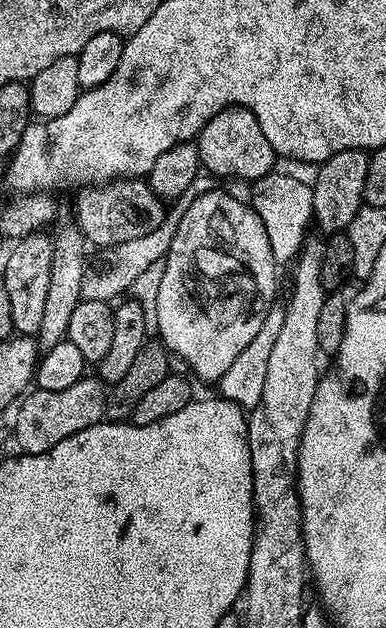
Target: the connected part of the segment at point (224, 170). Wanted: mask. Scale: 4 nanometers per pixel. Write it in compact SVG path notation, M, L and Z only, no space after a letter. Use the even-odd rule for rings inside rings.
M228 107L219 111L196 136L195 145L200 150L201 168L209 176L221 175L224 179L248 179L255 181L274 171L278 162L276 150L266 141L258 117L244 107ZM209 171L209 172L208 172Z

